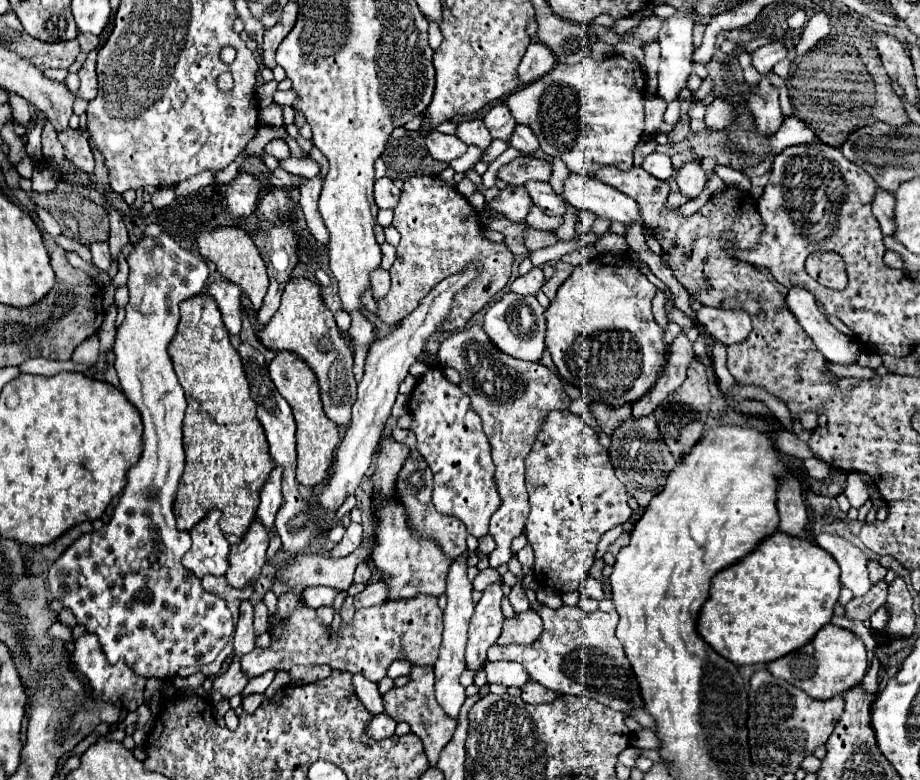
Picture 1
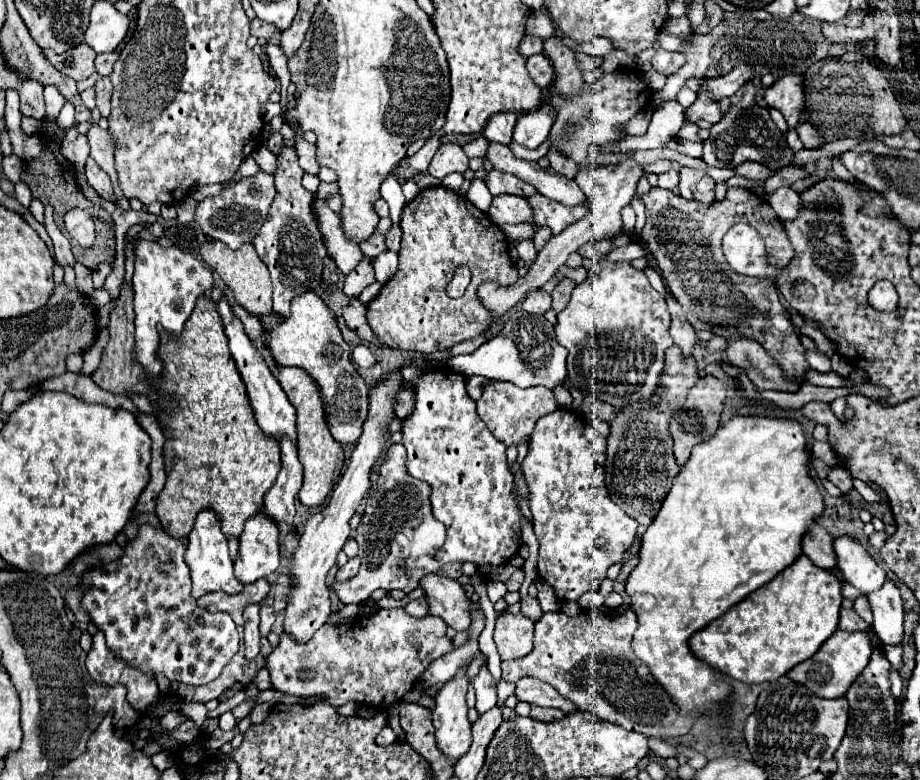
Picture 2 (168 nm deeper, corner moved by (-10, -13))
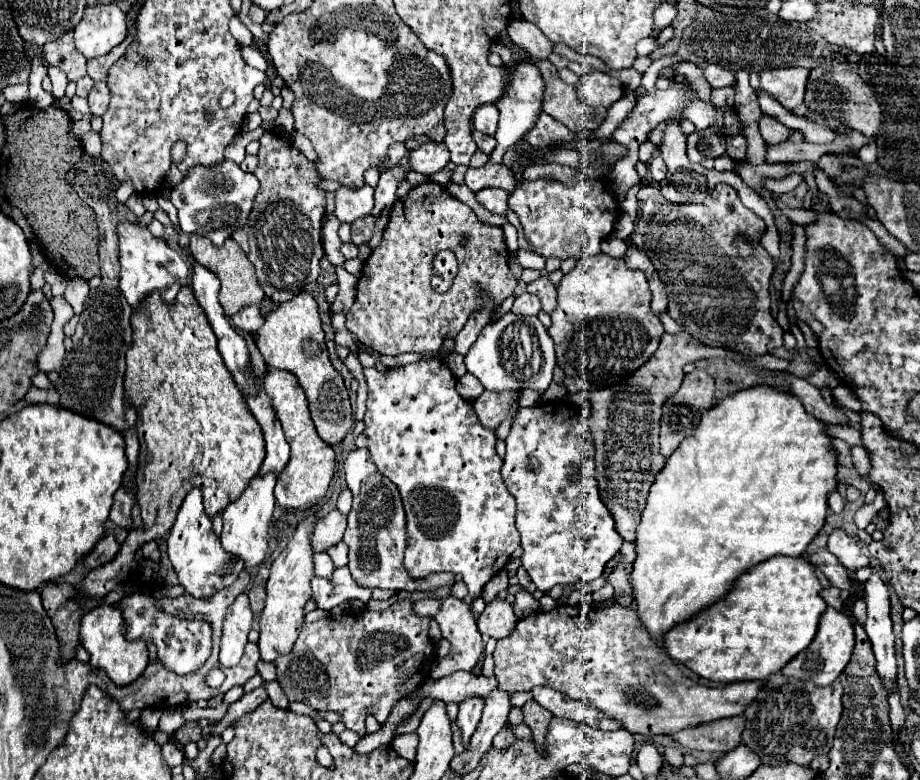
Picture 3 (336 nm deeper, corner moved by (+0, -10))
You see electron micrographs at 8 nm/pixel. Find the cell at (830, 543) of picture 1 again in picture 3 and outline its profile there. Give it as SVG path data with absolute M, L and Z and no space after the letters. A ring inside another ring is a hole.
M834 530L828 538L828 550L840 560L842 566L846 566L850 572L870 566L868 558L862 554L862 550L858 548L856 540L852 536L848 536L842 530Z

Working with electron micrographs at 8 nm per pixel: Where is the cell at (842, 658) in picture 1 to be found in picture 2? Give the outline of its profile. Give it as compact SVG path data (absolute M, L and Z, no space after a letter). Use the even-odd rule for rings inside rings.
M838 629L830 639L826 639L822 643L822 647L818 649L818 653L814 653L814 657L810 657L804 663L800 663L798 667L790 669L788 677L796 683L810 687L810 691L816 693L818 697L836 699L836 697L842 697L846 693L846 689L854 683L854 679L862 673L862 669L870 661L870 653L872 653L872 643L866 633L862 633L862 631L848 633L848 631Z

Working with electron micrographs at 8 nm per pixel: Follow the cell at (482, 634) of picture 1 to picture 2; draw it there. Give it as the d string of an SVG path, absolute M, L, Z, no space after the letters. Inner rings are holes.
M486 665L480 669L480 675L472 681L472 687L476 689L476 711L478 711L478 715L496 707L496 679L490 675Z

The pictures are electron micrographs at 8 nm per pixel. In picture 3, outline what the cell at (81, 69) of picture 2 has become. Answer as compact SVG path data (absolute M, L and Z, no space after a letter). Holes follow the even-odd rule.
M72 32L64 34L64 38L58 38L56 42L50 42L44 46L44 62L48 66L56 66L62 72L66 72L68 80L80 80L86 76L86 58L76 50Z

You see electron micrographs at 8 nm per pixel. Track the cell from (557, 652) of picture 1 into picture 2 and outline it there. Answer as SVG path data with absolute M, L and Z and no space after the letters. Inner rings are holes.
M588 609L576 617L570 617L564 611L544 613L534 627L534 649L526 657L502 661L502 679L516 683L522 677L536 677L540 681L550 683L556 691L560 691L562 697L570 699L578 709L590 711L600 719L606 719L628 731L660 739L682 737L692 729L696 717L692 713L688 715L680 713L680 709L672 703L666 691L662 699L662 685L658 685L650 669L632 651L630 643L634 631L636 631L636 613L632 609L626 609L622 613L596 613Z

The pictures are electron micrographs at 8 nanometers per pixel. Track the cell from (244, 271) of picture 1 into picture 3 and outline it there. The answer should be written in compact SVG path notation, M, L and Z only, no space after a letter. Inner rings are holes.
M192 234L188 248L190 248L190 254L194 256L194 260L198 264L202 264L204 268L208 268L210 272L214 272L220 278L220 284L222 284L222 288L220 288L220 304L222 304L226 316L234 316L244 306L262 302L264 290L262 290L262 286L260 286L260 282L256 278L256 268L252 266L248 256L242 252L242 248L232 238L222 248L216 248L206 238L200 238L200 236Z

